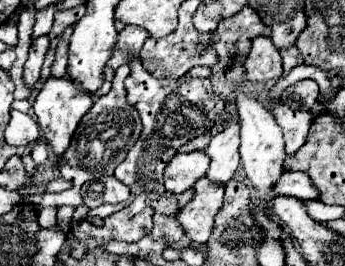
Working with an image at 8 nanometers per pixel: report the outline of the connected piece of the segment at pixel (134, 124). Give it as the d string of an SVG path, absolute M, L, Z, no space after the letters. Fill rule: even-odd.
M121 65L115 73L113 87L107 95L99 97L89 113L81 119L77 133L71 141L71 147L67 149L61 165L61 175L71 183L70 189L61 191L61 193L41 193L41 195L31 195L25 197L27 203L37 205L37 207L61 207L61 205L71 205L78 207L83 205L81 197L81 185L85 181L93 181L101 175L113 175L115 167L125 159L125 153L137 143L139 133L141 133L141 119L139 113L127 103L125 99L125 87L123 81L129 75L129 65Z

